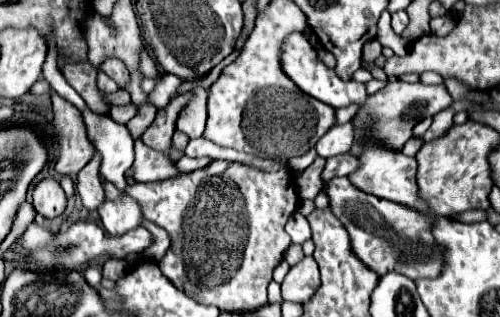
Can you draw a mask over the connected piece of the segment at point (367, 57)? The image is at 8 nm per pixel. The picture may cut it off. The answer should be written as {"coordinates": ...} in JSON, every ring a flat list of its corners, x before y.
{"coordinates":[[377,40,366,42,363,46,363,60,365,62,373,62,377,56,381,54,381,44]]}

